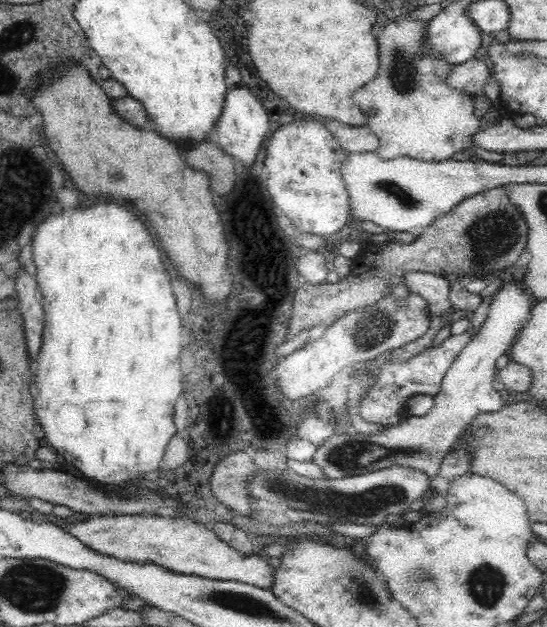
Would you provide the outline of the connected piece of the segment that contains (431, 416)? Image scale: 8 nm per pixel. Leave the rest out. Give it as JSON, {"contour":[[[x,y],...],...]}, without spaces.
{"contour":[[[505,284],[505,288],[491,301],[487,320],[445,373],[440,391],[434,396],[434,403],[425,415],[409,417],[375,433],[335,433],[317,447],[312,462],[321,468],[327,479],[359,476],[395,465],[421,470],[429,479],[437,477],[443,460],[463,428],[477,415],[497,412],[505,406],[499,391],[495,391],[492,385],[497,372],[496,362],[501,355],[508,353],[509,342],[515,340],[529,319],[531,296],[521,288],[521,284]]]}

